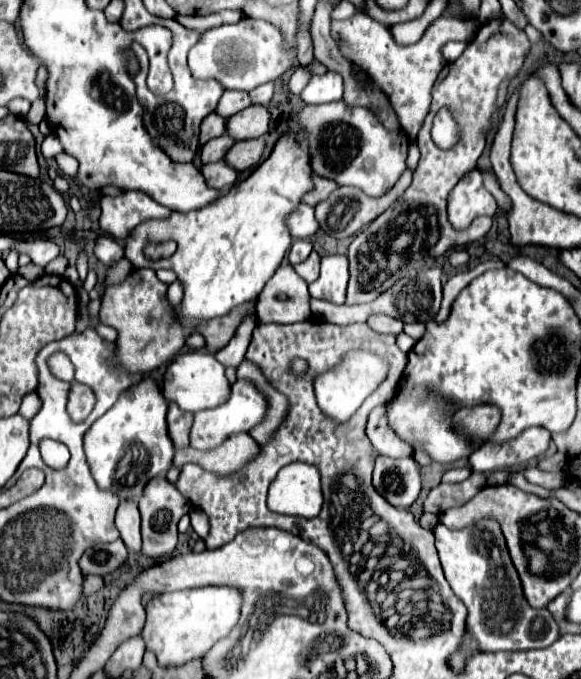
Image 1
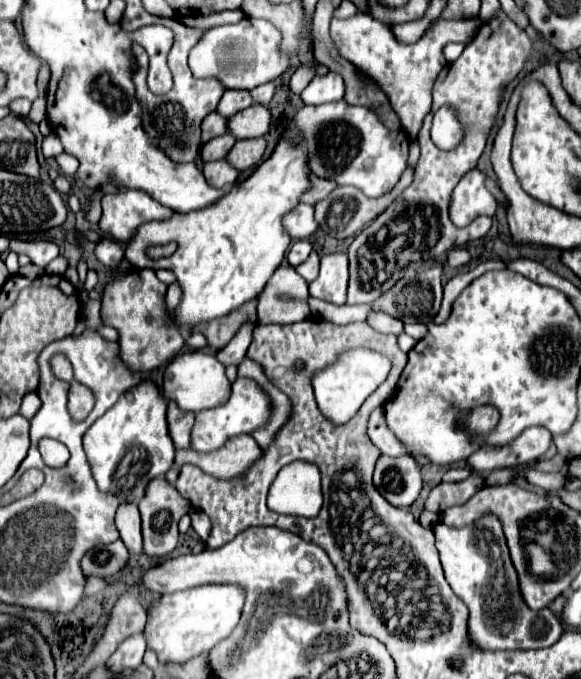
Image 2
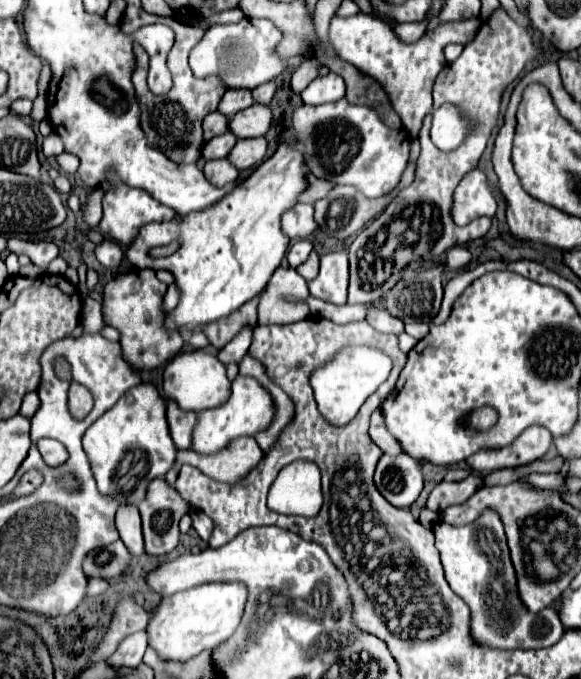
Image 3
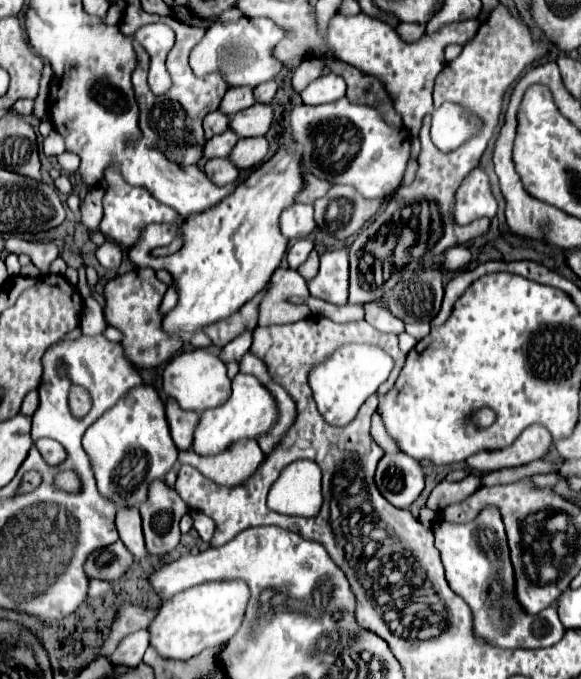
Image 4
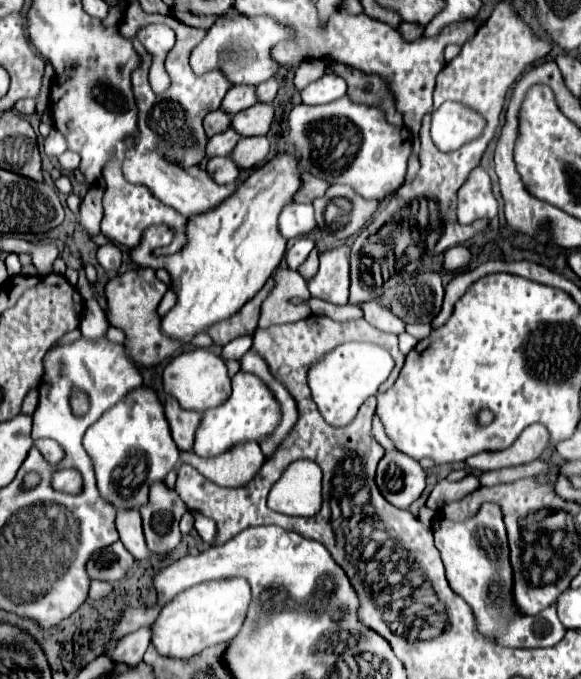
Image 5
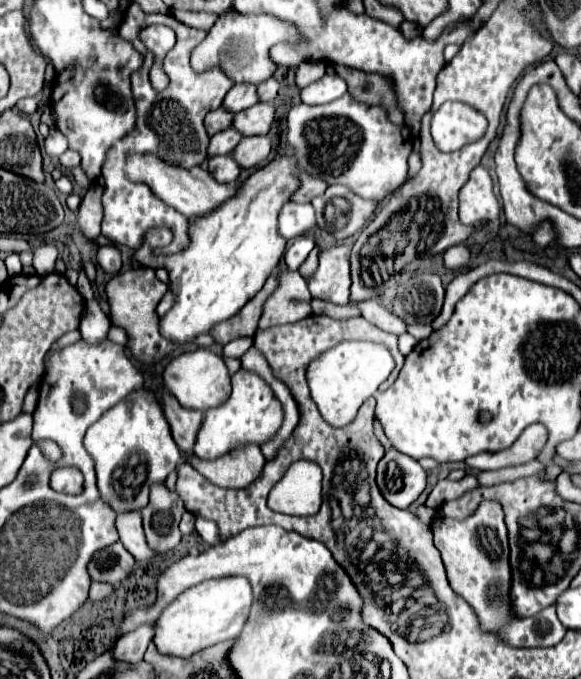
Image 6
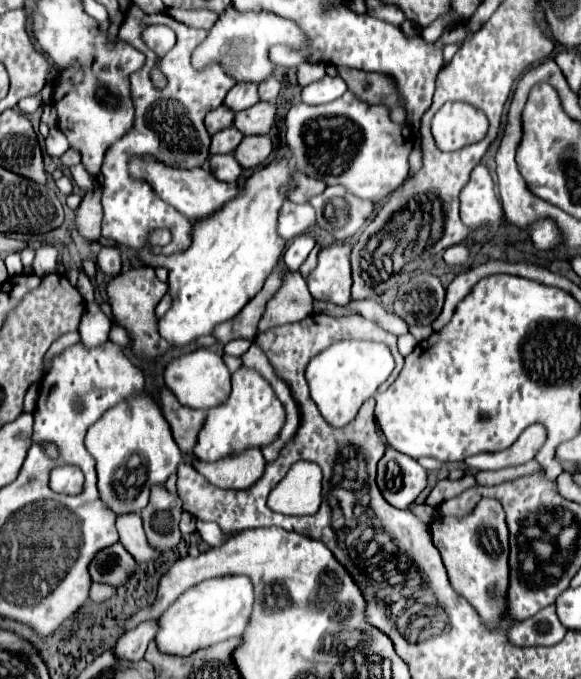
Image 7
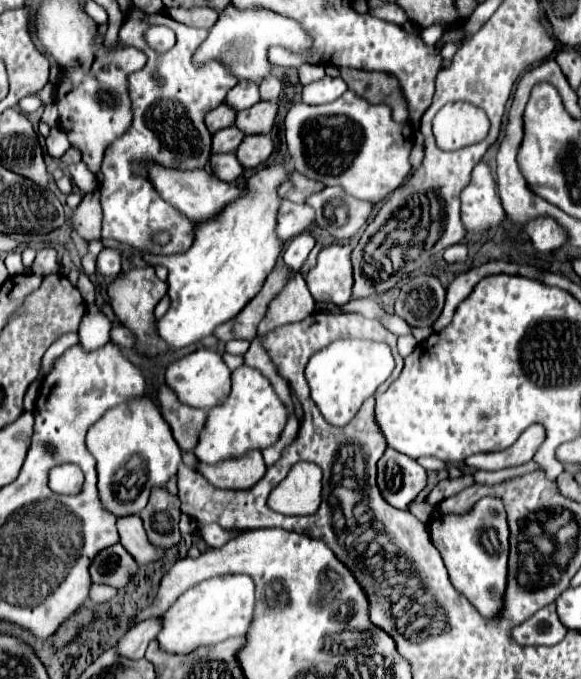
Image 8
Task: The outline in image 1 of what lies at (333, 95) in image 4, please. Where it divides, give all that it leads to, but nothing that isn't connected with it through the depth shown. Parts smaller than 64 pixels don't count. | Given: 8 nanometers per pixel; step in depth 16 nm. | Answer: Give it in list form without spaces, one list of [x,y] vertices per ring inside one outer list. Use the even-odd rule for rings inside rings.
[[[330,70],[322,76],[312,76],[300,96],[306,104],[326,104],[326,102],[340,100],[342,98],[342,76]]]

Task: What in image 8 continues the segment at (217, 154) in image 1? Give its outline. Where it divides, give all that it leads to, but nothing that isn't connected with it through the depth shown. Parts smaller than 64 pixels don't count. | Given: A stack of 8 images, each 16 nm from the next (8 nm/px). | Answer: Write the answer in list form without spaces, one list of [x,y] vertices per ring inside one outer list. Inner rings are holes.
[[[230,126],[230,128],[224,128],[224,130],[216,132],[212,136],[212,154],[236,152],[238,144],[242,142],[242,138],[244,138],[244,134],[236,126]]]

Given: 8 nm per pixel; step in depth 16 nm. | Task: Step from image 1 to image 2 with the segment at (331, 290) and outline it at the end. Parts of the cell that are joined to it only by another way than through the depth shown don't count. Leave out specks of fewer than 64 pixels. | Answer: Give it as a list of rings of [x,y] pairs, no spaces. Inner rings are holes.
[[[346,254],[322,256],[320,276],[310,284],[310,296],[328,300],[332,304],[344,304],[346,288],[348,288],[348,256]]]

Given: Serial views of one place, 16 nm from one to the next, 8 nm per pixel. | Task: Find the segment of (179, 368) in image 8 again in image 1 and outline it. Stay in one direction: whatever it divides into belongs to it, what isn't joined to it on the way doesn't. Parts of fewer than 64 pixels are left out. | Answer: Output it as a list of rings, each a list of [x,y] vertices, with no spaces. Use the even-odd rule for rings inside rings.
[[[204,350],[178,354],[164,374],[162,390],[164,390],[164,398],[168,402],[176,402],[184,412],[200,412],[208,408],[216,408],[224,404],[230,396],[230,384],[224,376],[224,366]]]

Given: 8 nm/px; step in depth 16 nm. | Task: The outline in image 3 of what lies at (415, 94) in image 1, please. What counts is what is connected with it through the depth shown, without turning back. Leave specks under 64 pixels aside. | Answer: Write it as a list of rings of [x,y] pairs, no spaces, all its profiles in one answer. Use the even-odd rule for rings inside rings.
[[[360,12],[350,18],[332,18],[330,42],[344,60],[354,64],[362,74],[372,76],[374,80],[380,82],[380,86],[390,96],[390,100],[396,102],[392,106],[398,112],[402,126],[408,130],[412,138],[416,138],[422,128],[424,116],[432,112],[432,86],[438,72],[446,64],[444,52],[442,52],[444,46],[450,42],[458,42],[458,44],[470,42],[476,36],[480,24],[482,24],[480,18],[442,22],[438,24],[436,30],[432,30],[430,34],[424,34],[418,42],[404,44],[396,38],[390,24],[374,20],[372,16]]]

